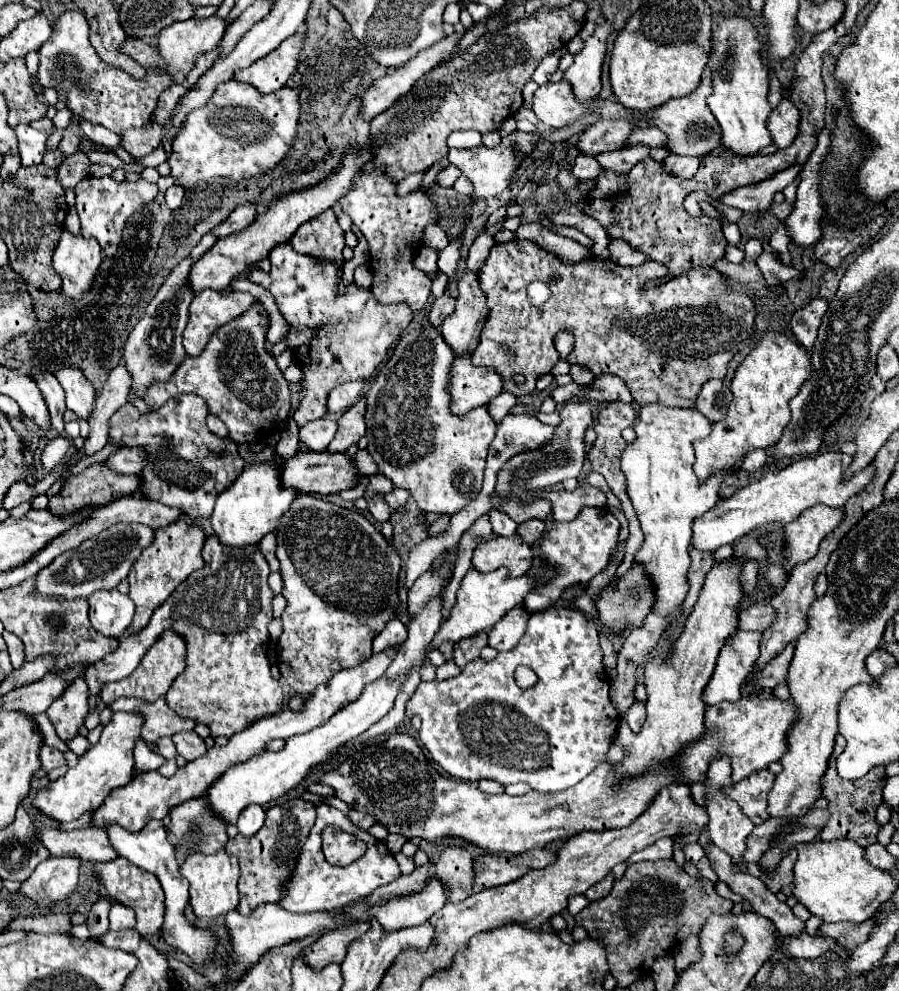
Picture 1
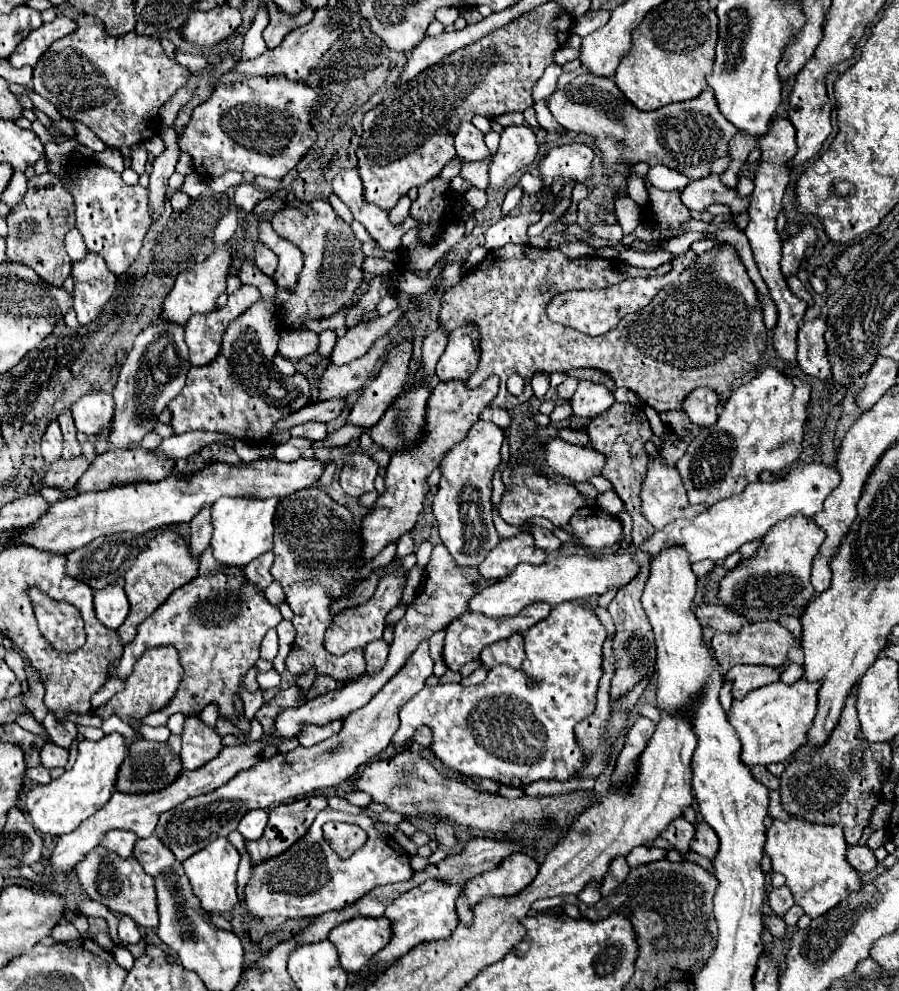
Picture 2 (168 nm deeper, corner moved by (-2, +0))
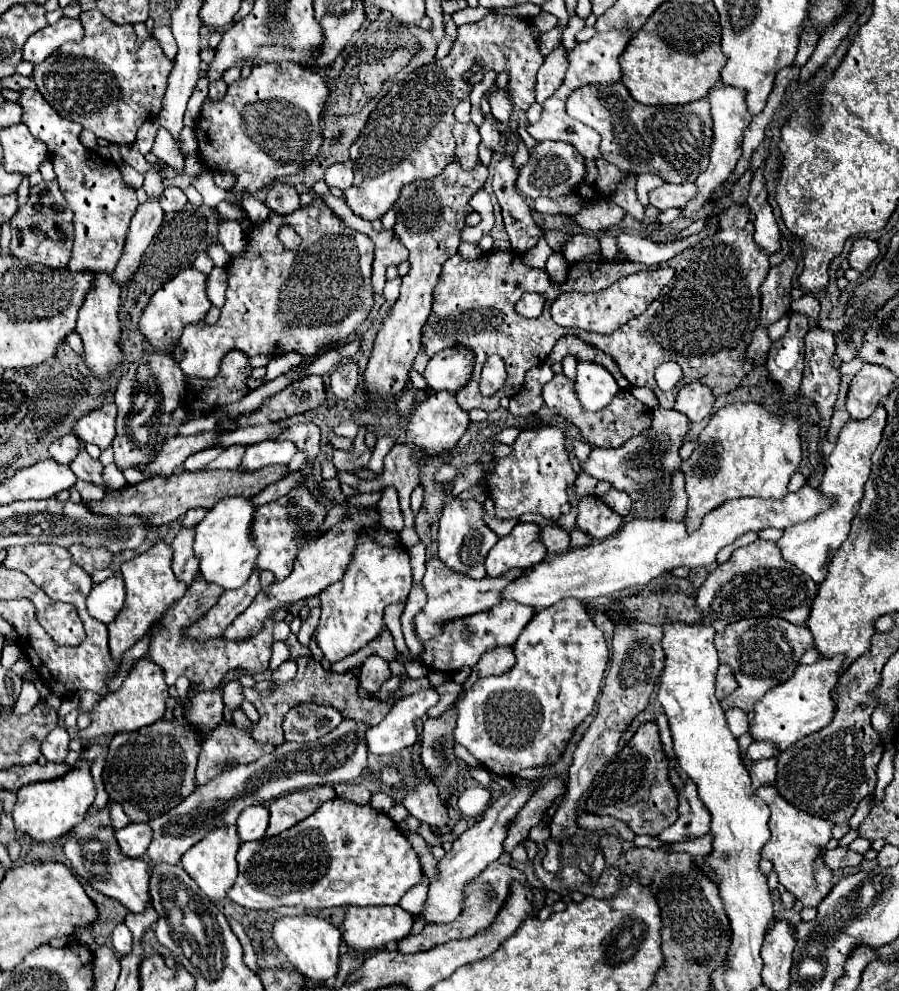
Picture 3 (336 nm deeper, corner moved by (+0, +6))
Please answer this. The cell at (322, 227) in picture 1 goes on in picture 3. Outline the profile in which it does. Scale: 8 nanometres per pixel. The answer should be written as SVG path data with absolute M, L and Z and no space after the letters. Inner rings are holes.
M316 196L312 204L300 206L292 214L276 214L272 212L262 226L252 226L246 232L246 254L244 258L232 258L226 266L228 270L228 290L226 304L222 306L222 314L216 324L196 322L188 324L180 336L180 346L186 350L180 362L180 368L186 376L212 378L218 374L220 360L232 348L242 350L250 356L268 354L280 356L286 352L300 352L304 356L314 354L318 348L344 340L348 334L356 330L356 326L368 316L374 294L370 284L372 260L374 260L374 242L352 228L348 228L330 208L328 204ZM290 224L300 236L302 246L294 252L284 250L278 240L278 226Z

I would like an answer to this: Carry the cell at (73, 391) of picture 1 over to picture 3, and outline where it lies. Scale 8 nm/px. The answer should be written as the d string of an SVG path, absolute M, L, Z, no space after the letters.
M104 404L102 408L90 410L88 414L80 416L74 424L78 436L84 442L96 444L100 450L108 448L114 440L114 418L116 418L116 404Z

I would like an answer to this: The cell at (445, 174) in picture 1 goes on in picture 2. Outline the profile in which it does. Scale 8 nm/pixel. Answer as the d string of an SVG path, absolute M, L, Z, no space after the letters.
M488 160L464 164L460 176L462 176L464 180L468 180L470 184L474 184L476 188L486 190L486 188L488 188Z

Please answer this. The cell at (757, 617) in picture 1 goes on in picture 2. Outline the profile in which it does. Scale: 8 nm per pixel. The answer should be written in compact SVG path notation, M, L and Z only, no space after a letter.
M700 604L694 608L696 618L702 626L712 628L714 632L738 632L748 620L742 616L736 616L734 612L724 610L724 606L714 604Z

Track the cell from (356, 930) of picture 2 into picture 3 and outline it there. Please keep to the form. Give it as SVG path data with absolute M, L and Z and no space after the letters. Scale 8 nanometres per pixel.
M350 906L342 922L342 938L354 952L370 954L392 940L406 938L412 924L412 914L400 906Z

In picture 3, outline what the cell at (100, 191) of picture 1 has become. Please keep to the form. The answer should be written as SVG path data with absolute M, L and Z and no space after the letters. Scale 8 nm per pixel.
M22 90L20 106L24 110L22 122L30 128L34 138L42 140L48 146L52 164L54 164L54 172L56 172L56 180L60 184L60 192L64 194L70 210L74 212L74 220L72 220L74 222L74 248L72 248L72 258L70 258L68 268L72 272L108 272L108 274L112 274L122 256L126 236L128 236L128 226L130 226L134 210L138 206L136 190L130 188L122 180L120 170L112 160L104 160L98 152L90 152L88 148L82 146L82 142L78 140L82 126L78 126L76 122L72 122L68 118L60 118L60 114L42 98L42 94L38 94L38 90Z

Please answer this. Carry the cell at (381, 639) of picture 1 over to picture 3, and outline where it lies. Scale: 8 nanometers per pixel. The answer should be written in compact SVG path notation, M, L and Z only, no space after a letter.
M372 654L366 658L366 662L362 664L362 674L360 674L360 686L366 688L370 694L378 690L378 686L390 676L390 666L388 662L378 656Z

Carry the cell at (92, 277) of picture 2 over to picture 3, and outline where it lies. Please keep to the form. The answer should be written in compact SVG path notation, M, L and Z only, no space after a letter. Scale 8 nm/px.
M106 272L94 274L94 288L90 288L90 294L86 294L80 310L78 310L78 324L76 330L82 336L84 342L84 356L86 366L96 376L106 376L116 368L116 364L122 362L124 354L116 346L120 326L118 326L118 308L120 308L120 284L114 282L114 278Z

